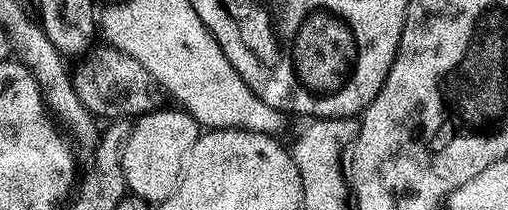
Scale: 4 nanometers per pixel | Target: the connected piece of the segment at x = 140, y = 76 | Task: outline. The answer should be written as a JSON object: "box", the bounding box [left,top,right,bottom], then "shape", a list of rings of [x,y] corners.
{"box":[73,44,161,120],"shape":[[[99,44],[80,62],[83,63],[73,72],[75,91],[81,104],[85,104],[85,108],[96,119],[134,120],[140,114],[152,114],[160,109],[161,87],[149,72],[145,72],[143,65],[133,60],[133,56],[106,44]]]}

